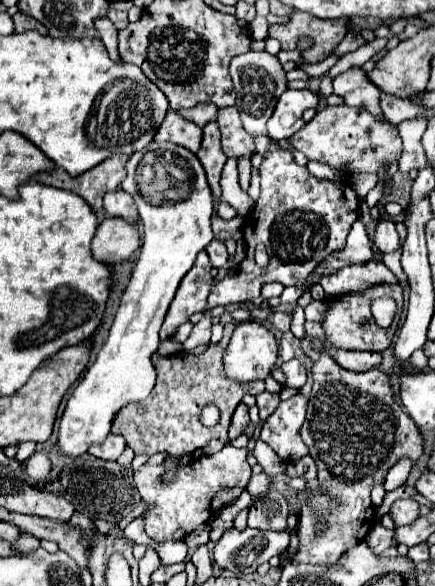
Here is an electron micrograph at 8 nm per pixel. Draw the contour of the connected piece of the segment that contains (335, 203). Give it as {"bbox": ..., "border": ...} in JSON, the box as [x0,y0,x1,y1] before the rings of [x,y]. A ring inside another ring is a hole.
{"bbox":[207,146,359,310],"border":[[[269,146],[259,172],[261,196],[255,202],[255,208],[245,216],[247,220],[243,228],[247,258],[239,264],[235,276],[225,276],[213,286],[207,310],[213,306],[253,302],[259,298],[259,290],[267,282],[301,286],[319,262],[323,262],[331,252],[345,248],[347,232],[357,220],[357,210],[353,206],[359,206],[359,198],[349,188],[349,182],[317,180],[309,174],[307,166],[299,166],[287,150]],[[257,244],[265,244],[267,248],[267,266],[257,266],[253,258]]]}

